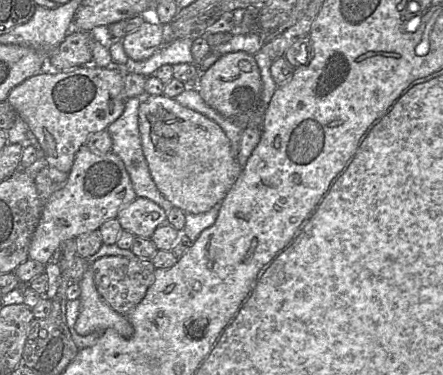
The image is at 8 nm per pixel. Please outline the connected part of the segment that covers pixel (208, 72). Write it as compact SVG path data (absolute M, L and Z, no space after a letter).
M242 51L221 55L199 74L196 87L204 102L223 117L236 122L242 133L249 127L261 127L266 107L262 101L261 75L254 55Z

